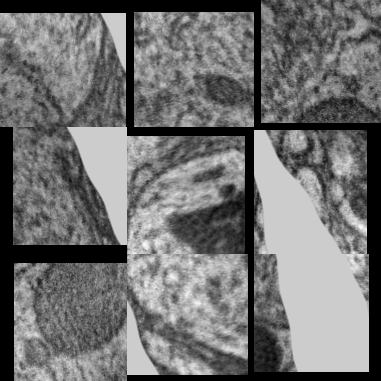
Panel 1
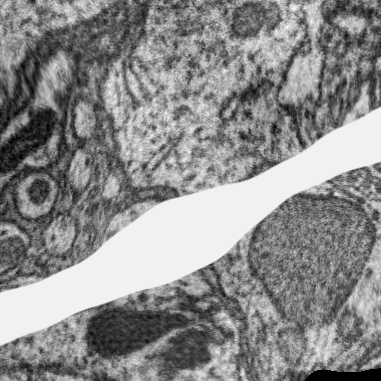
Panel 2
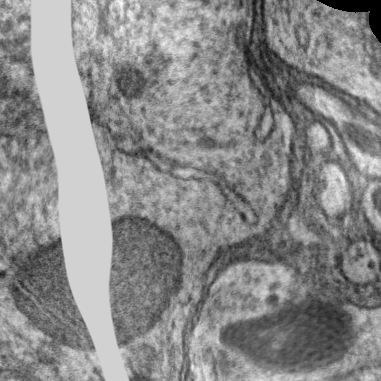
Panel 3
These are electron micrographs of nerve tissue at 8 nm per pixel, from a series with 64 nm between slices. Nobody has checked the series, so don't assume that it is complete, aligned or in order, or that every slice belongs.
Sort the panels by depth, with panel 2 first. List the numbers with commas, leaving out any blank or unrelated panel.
2, 3, 1

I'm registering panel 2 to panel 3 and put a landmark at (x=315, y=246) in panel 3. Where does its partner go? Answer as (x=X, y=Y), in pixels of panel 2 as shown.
(x=94, y=207)

